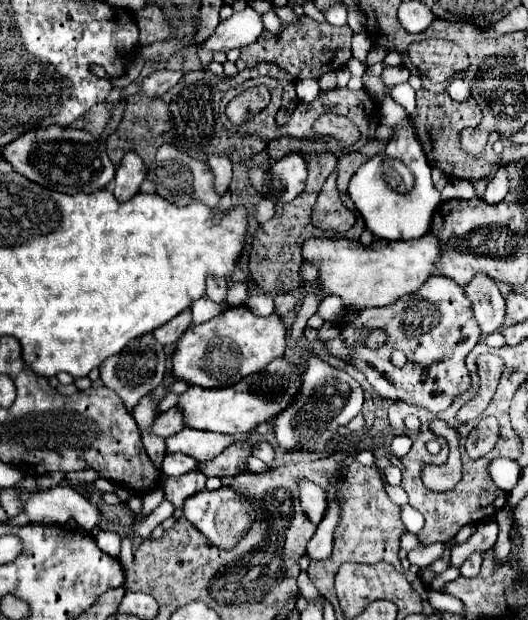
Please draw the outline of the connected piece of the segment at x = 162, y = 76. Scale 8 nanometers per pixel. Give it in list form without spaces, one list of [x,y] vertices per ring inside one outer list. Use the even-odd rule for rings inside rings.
[[[153,71],[151,77],[147,75],[143,81],[141,81],[141,93],[147,95],[147,97],[157,97],[157,95],[163,95],[169,87],[173,87],[179,77],[183,75],[183,71]]]

